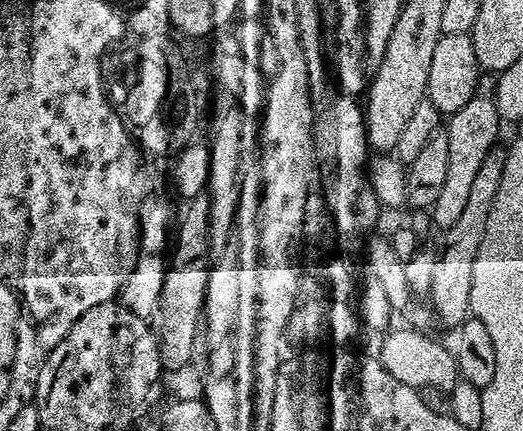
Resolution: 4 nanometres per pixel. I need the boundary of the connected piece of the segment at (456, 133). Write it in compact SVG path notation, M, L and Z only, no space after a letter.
M489 95L473 97L464 107L459 107L459 111L455 111L448 118L445 134L447 148L451 151L451 160L447 163L447 179L443 179L443 191L439 191L439 199L431 207L432 224L438 230L450 229L459 219L463 207L467 204L479 166L498 144L497 132L501 128L503 128L501 116L497 114L495 103Z

